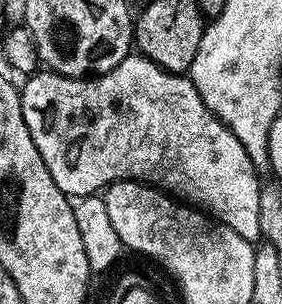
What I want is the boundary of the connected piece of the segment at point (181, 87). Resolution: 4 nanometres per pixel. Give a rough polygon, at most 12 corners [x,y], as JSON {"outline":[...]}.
{"outline":[[38,69],[23,121],[70,197],[148,183],[256,244],[263,183],[185,75]]}

